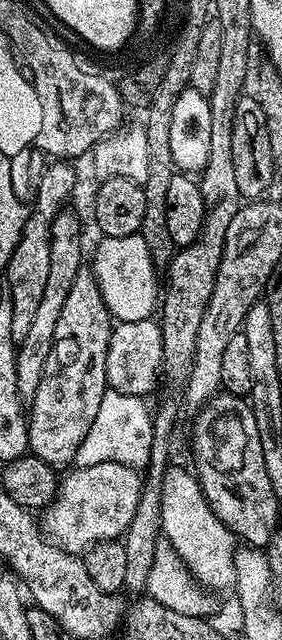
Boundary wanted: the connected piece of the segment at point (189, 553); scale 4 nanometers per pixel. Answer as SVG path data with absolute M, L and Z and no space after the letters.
M170 465L164 473L163 496L160 500L162 510L161 534L165 542L182 558L190 568L190 574L203 588L219 593L229 588L234 581L234 552L236 537L212 513L208 501L198 483L193 470Z

